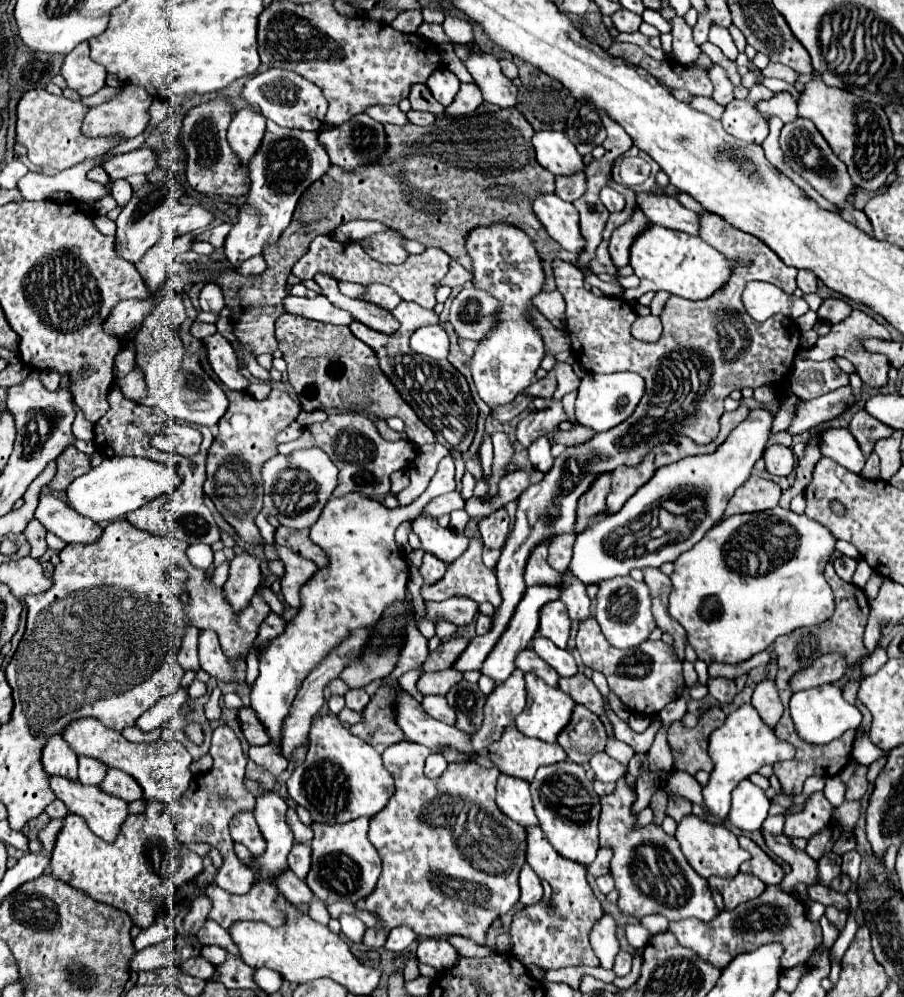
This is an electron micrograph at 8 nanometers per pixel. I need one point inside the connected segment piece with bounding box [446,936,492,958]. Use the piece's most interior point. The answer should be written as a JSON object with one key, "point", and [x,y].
{"point":[464,947]}

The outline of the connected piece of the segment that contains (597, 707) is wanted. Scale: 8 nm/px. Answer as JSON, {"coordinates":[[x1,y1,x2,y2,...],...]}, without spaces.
{"coordinates":[[576,674,572,678,560,678,560,684,558,688,562,692,566,692,576,704,582,704,586,706,588,710,592,710,600,720,604,720,604,726,608,730,608,738,614,738,614,732,612,732,612,724,604,712,604,698,602,694,598,692,598,688,594,686,592,680,588,680,584,674]]}

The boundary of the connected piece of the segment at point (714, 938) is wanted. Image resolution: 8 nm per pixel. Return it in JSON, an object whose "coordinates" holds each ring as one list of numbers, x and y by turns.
{"coordinates":[[768,886,758,898,744,902,730,912,726,910,720,912,720,916,714,918,712,922,678,920,678,922,670,922,668,930,678,938,682,946,694,950,706,962,720,968,726,968,728,962,736,958,740,952,756,950,758,946,768,942,780,942,786,948,782,956,782,966,792,968,796,964,806,964,806,958,812,954,816,944,822,942,820,924,812,922,804,910,806,906,798,898,794,898,794,894,784,892,780,886]]}

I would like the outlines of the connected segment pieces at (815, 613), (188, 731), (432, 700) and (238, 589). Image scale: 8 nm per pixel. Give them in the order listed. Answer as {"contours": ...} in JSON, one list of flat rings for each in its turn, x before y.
{"contours":[[[776,506,772,510,764,510,764,512,754,512,754,514,730,516,722,524,710,528,706,532,706,536,698,544,694,544,688,552,680,554,680,558,674,562,674,574,670,576,672,578,670,608,668,608,670,616,682,624,682,628,686,630,686,636,688,636,692,648,696,650,698,658,704,660,706,664,712,664,712,662,740,664,744,660,750,660,754,654,766,650,778,636,784,636,784,634,796,630,796,628,802,628,802,626,816,626,820,622,826,622,834,614,832,588,824,580,824,566,830,562,830,556,832,556,834,548,836,548,836,538,832,536,832,532,828,528,824,528,820,522,810,520,804,514,800,516,800,514,794,514,792,510,784,510,780,506]],[[186,722,182,730,184,730,186,738,188,738,192,744,200,746,200,744,204,742,204,732,202,732,202,726,200,726,198,722]],[[426,696,424,698,424,702,422,702,422,706,424,706,424,710,432,716,432,718,436,718,436,720,440,720,440,722,444,722,444,724,454,724,456,722,456,714,454,714,454,710,448,706,448,702,446,702,446,698,444,696]],[[242,552,236,554,230,564,230,576,224,584,224,594,232,608,240,612,256,594,256,586,260,584,260,558,254,554]]]}

